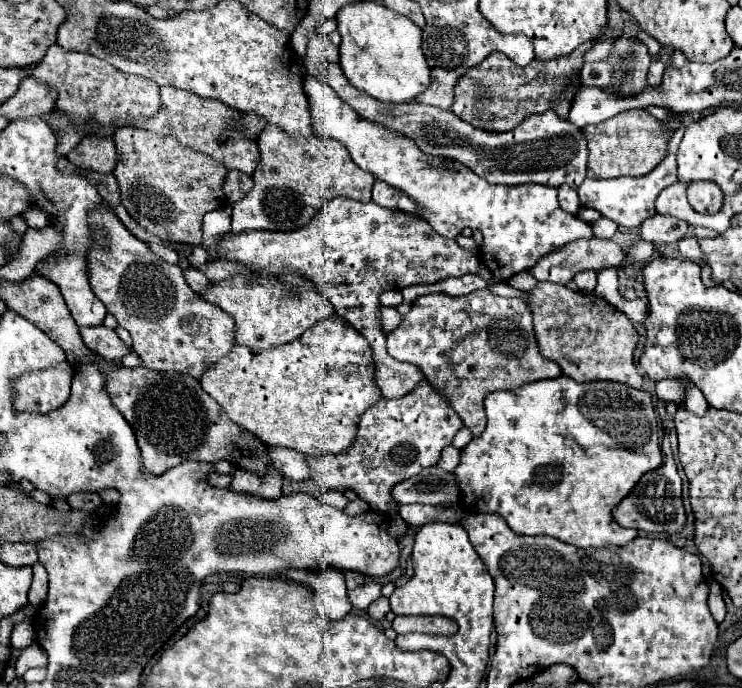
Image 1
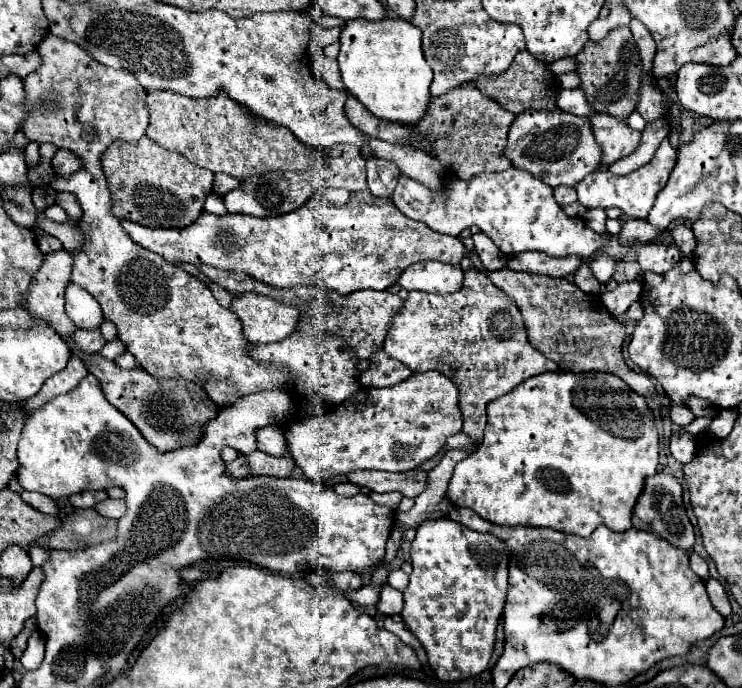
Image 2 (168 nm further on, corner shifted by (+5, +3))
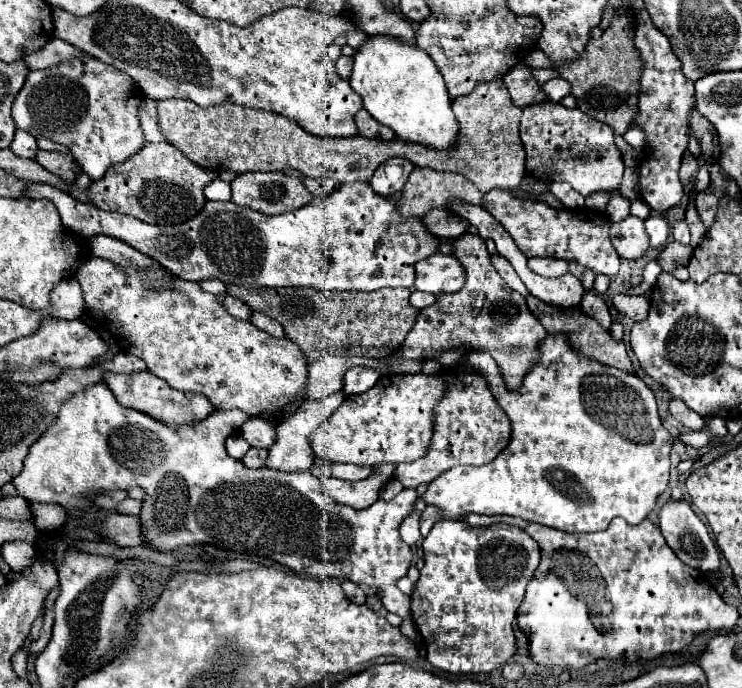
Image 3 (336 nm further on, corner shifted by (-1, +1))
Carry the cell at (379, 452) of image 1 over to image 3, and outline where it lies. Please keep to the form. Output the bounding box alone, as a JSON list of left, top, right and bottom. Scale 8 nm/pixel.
[310,375,442,467]

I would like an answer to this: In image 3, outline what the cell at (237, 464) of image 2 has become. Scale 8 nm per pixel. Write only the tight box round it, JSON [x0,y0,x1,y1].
[242,447,268,467]

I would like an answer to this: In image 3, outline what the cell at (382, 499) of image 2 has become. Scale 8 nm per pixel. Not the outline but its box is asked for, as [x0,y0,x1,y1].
[396,367,512,487]

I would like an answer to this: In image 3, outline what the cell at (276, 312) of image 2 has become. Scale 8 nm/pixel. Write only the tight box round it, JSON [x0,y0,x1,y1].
[250,311,284,337]

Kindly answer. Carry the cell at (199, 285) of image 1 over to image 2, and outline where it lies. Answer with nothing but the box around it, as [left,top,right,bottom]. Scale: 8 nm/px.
[208,283,232,307]

